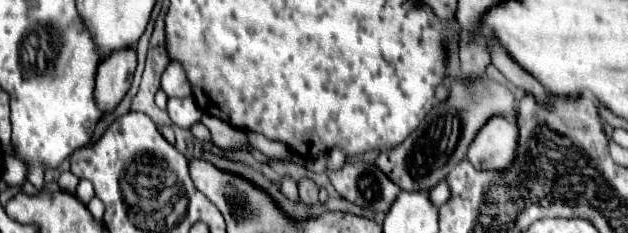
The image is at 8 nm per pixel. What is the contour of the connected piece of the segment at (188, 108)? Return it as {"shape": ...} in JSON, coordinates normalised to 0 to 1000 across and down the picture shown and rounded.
{"shape":[[[271,421],[268,429],[268,498],[280,541],[303,549],[306,532],[312,532],[318,515],[322,481],[315,472],[309,421]]]}

